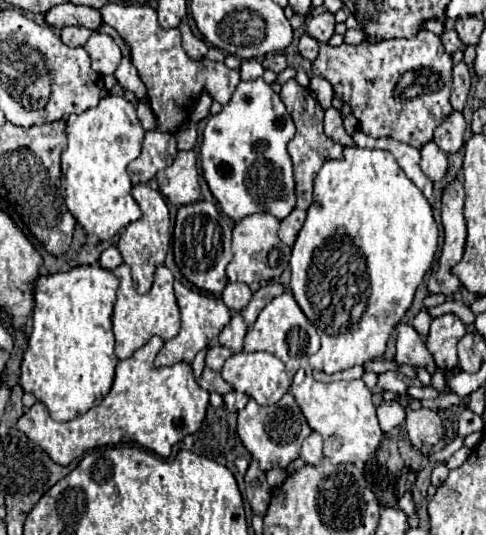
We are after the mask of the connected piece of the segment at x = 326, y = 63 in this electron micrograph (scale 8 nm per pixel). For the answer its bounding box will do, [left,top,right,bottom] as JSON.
[313,29,453,149]

